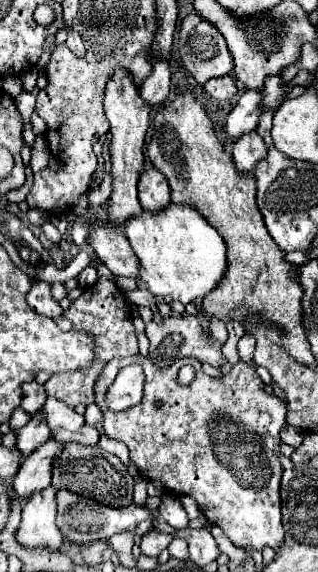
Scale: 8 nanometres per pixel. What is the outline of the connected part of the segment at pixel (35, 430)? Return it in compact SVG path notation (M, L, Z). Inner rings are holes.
M40 411L34 415L34 419L24 425L22 429L18 429L18 435L16 435L16 447L20 449L20 453L24 457L28 457L30 453L34 453L34 449L38 445L44 445L50 437L50 429L44 421L40 421Z

